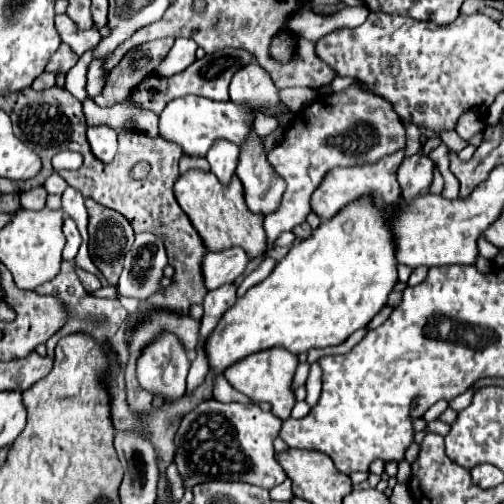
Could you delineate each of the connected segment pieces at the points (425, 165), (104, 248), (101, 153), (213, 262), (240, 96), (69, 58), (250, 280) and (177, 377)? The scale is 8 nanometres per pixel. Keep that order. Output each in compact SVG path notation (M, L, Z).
M424 153L404 157L404 161L398 167L398 183L402 187L404 201L410 201L412 197L416 197L418 193L430 187L432 169L434 169L434 163Z
M86 199L84 203L88 209L90 257L106 281L116 285L118 275L122 273L122 259L134 241L134 231L128 219L116 211L98 207L94 199Z
M100 125L100 127L90 127L86 135L88 135L88 145L94 157L102 163L110 163L118 149L118 141L116 141L118 133L106 125Z
M232 247L220 253L206 253L202 257L204 287L210 291L226 283L232 283L238 275L242 275L246 265L248 265L248 255L240 247Z
M248 63L234 73L230 83L230 97L234 103L250 103L254 111L262 113L280 107L274 81L258 63Z
M64 43L58 47L58 51L50 57L50 63L46 65L46 71L58 75L66 75L74 65L78 63L78 55L74 55L74 51L70 51L70 47L66 47Z
M265 257L265 259L261 262L259 267L252 271L249 275L247 275L242 283L238 286L237 296L238 298L242 297L248 289L252 286L263 281L268 275L272 272L274 267L276 266L276 262L274 259L270 257Z
M164 333L138 359L138 381L152 393L178 399L186 391L188 369L190 361L182 343L172 333Z

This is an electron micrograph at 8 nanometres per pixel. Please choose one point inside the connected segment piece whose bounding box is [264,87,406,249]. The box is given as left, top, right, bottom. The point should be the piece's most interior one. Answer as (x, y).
(352, 127)

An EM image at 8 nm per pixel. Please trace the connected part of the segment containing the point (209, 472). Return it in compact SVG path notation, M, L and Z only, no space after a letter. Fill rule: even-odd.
M216 399L200 403L184 415L174 443L174 463L184 481L184 487L194 487L206 481L244 481L264 489L272 489L286 479L282 467L274 459L272 441L278 437L282 421L270 411L262 411L258 403L220 403Z

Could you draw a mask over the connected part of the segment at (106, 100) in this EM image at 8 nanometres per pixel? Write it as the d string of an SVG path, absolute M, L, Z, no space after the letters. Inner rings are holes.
M160 39L160 41L152 41L130 49L122 57L122 61L110 71L106 87L100 95L94 97L94 103L98 107L112 107L124 101L128 93L140 83L140 79L150 75L162 63L170 47L172 47L172 41Z

